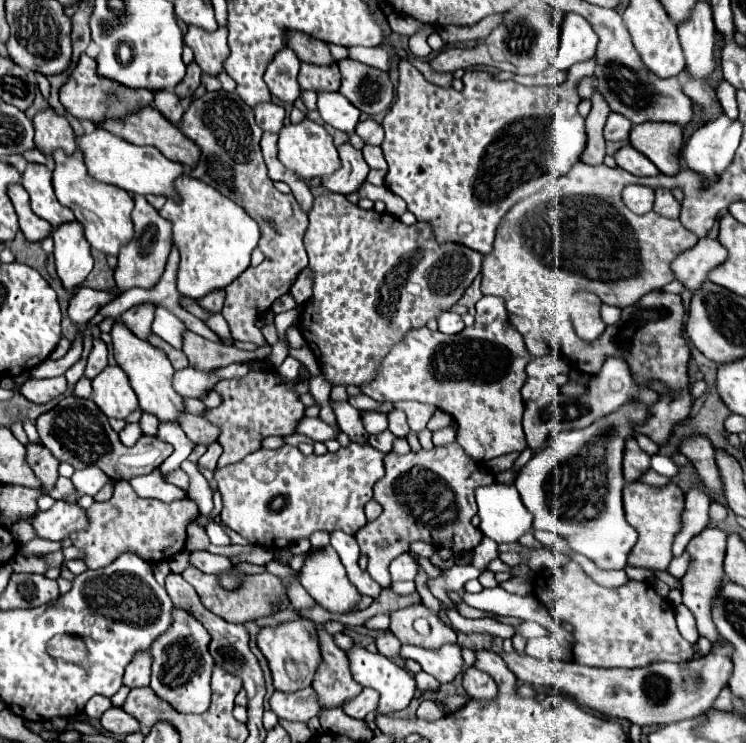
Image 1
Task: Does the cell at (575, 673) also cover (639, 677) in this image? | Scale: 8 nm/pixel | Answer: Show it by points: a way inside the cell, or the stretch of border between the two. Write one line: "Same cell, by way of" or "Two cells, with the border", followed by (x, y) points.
Same cell, by way of (585, 671)

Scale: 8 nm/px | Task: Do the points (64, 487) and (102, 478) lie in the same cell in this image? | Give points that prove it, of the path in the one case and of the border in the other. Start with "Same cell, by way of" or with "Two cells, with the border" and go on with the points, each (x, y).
Two cells, with the border (63, 498), (70, 497), (71, 495), (75, 495), (77, 493), (77, 489), (75, 488), (71, 478)

